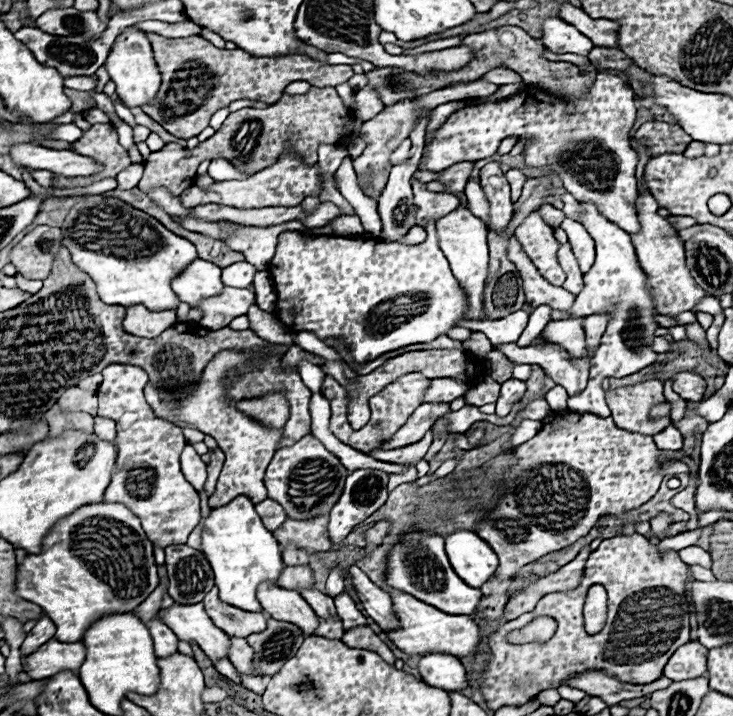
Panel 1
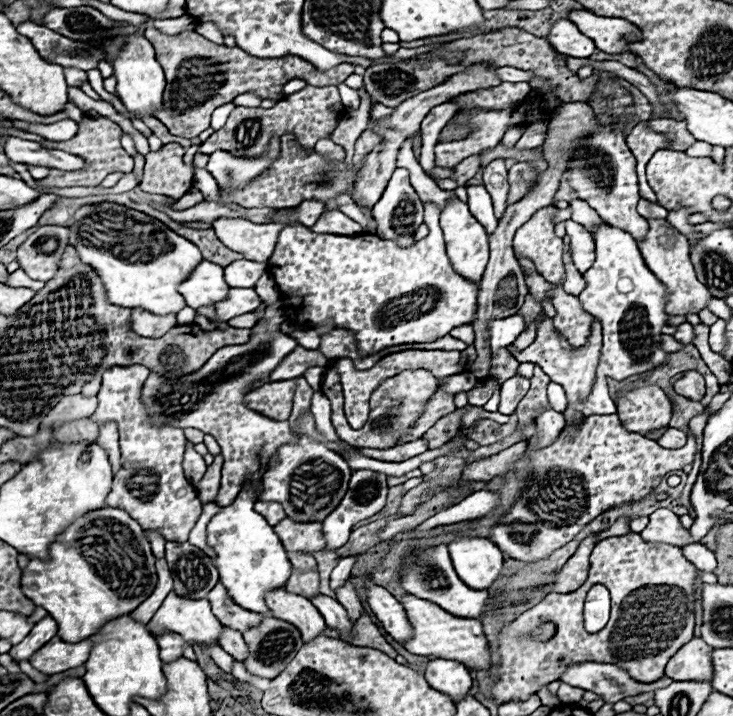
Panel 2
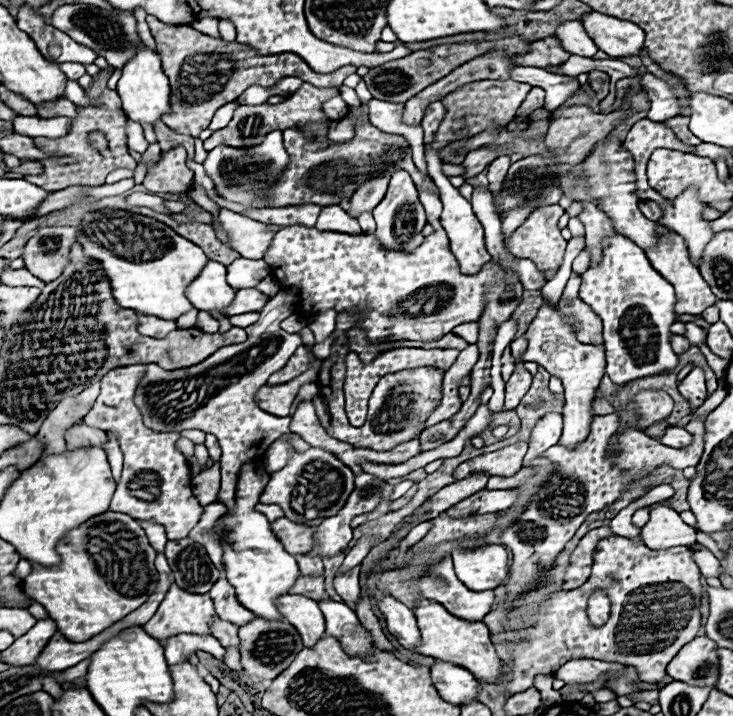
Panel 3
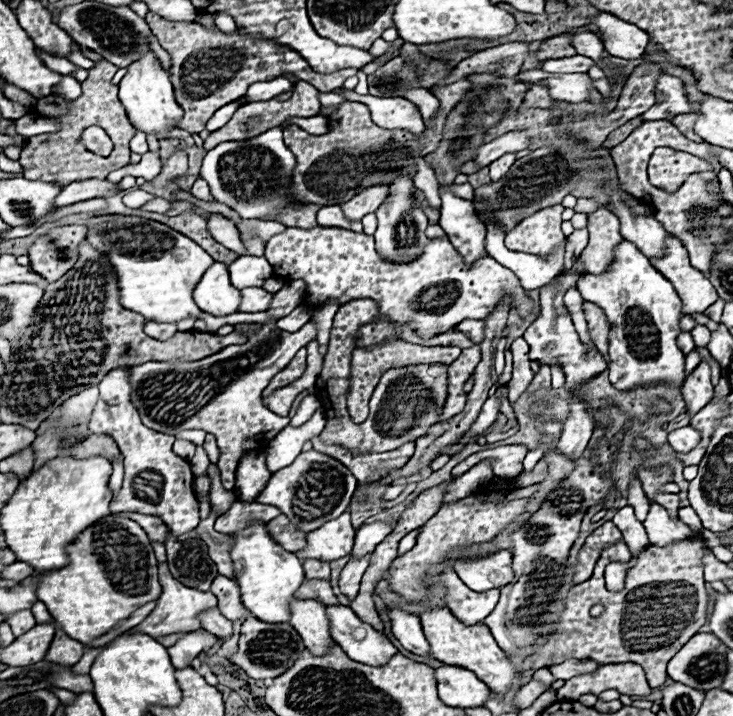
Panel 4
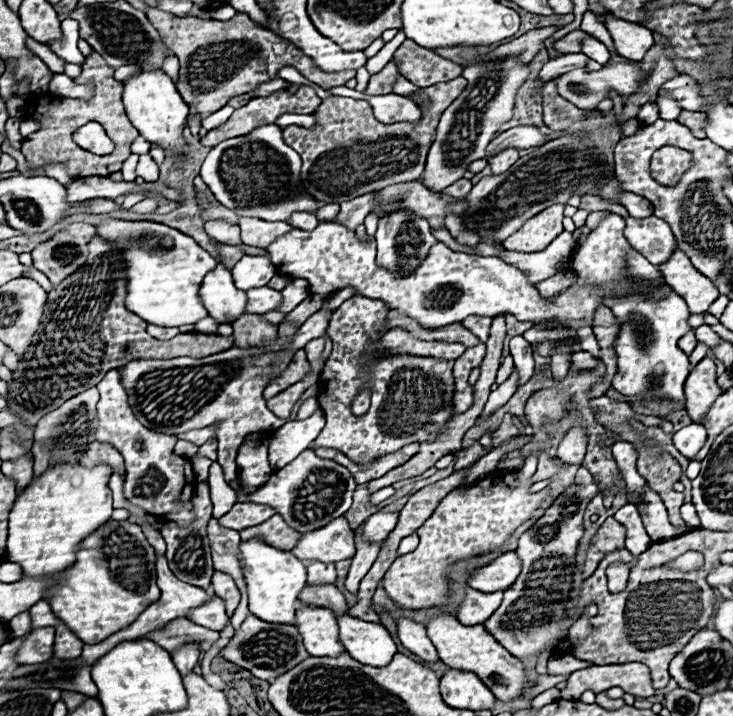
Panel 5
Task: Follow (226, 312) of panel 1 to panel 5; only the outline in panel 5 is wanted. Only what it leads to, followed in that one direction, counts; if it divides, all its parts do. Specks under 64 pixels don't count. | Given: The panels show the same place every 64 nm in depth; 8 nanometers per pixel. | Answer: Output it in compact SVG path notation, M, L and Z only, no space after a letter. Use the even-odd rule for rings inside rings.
M268 286L258 288L258 290L246 290L246 296L248 296L246 312L250 312L250 314L264 314L264 312L276 310L282 302L280 292L272 290Z

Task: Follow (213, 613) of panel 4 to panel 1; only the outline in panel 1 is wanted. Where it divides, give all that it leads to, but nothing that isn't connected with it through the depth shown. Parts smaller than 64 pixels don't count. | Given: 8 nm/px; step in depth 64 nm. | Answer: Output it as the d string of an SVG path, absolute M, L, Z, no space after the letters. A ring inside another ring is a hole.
M230 638L230 654L228 654L230 662L236 666L236 670L240 674L246 676L264 676L256 670L254 664L254 650L248 646L248 642L244 638Z

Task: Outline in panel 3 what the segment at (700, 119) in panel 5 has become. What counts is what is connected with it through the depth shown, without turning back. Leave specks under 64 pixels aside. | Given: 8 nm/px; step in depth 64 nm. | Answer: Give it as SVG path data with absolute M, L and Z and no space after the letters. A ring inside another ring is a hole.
M676 116L676 118L664 120L664 124L666 124L670 130L674 130L674 134L678 136L678 140L682 140L682 142L688 144L688 146L698 146L698 144L700 144L700 138L696 138L694 134L690 134L688 122L690 122L688 116Z

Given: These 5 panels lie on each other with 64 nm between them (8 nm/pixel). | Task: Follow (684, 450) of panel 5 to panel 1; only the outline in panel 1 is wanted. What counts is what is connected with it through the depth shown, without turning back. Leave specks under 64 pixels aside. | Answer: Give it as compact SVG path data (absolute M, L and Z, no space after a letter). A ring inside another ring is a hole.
M670 424L662 432L654 434L654 442L660 450L680 450L682 448L682 434Z

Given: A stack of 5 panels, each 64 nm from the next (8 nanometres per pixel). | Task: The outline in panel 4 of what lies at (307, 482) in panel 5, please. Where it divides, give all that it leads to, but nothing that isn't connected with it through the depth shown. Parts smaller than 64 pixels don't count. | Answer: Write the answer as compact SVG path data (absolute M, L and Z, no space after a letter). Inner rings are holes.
M308 450L298 454L298 458L290 466L272 474L256 502L278 506L294 526L298 526L304 532L312 532L322 522L336 518L338 514L342 514L342 510L350 506L350 498L356 486L358 480L336 458L330 458L316 450Z

